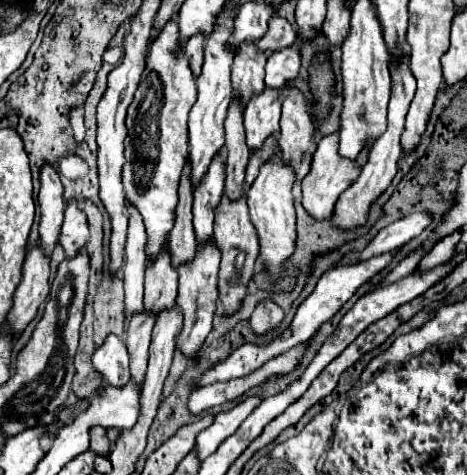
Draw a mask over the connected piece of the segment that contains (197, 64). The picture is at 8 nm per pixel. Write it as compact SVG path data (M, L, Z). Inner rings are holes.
M195 35L185 43L185 55L189 59L189 67L193 71L193 77L199 77L201 65L203 65L203 35Z

